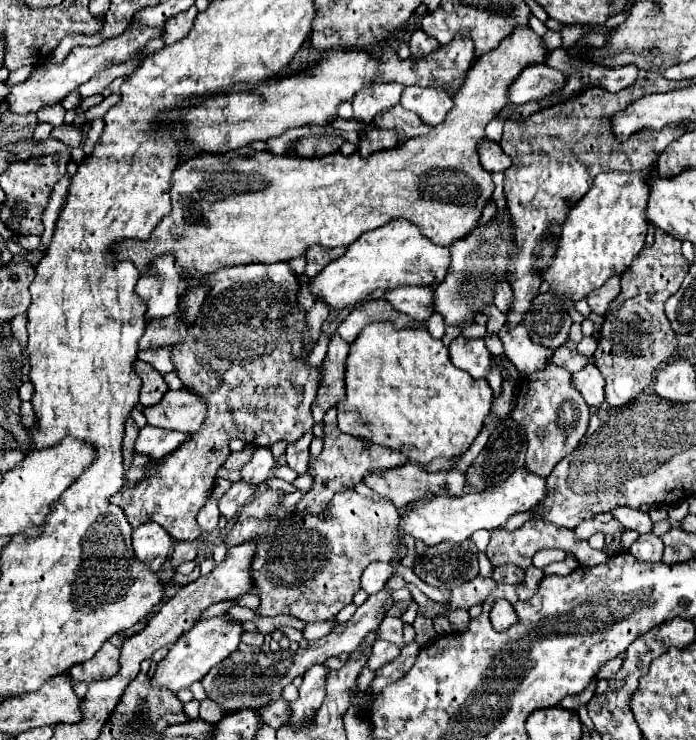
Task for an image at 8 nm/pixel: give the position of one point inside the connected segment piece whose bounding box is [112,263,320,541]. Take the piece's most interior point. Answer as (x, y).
(237, 355)

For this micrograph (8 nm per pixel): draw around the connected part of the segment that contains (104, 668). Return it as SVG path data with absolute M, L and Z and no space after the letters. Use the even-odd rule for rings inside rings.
M104 643L102 649L92 657L92 661L86 661L84 665L74 665L70 669L70 677L74 681L96 681L96 679L108 679L120 671L120 649L112 643Z

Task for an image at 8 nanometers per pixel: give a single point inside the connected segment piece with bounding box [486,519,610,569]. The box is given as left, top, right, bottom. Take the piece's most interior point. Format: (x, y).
(535, 535)

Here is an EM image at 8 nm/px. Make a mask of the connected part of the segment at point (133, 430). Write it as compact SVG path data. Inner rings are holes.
M126 425L126 435L124 435L124 469L128 471L132 465L132 455L134 455L134 443L138 437L138 425Z

